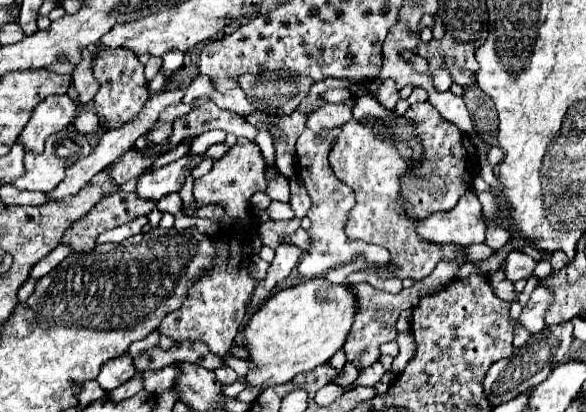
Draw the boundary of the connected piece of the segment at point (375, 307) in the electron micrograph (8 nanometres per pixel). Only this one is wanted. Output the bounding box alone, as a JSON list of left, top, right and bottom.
[344,262,460,368]

